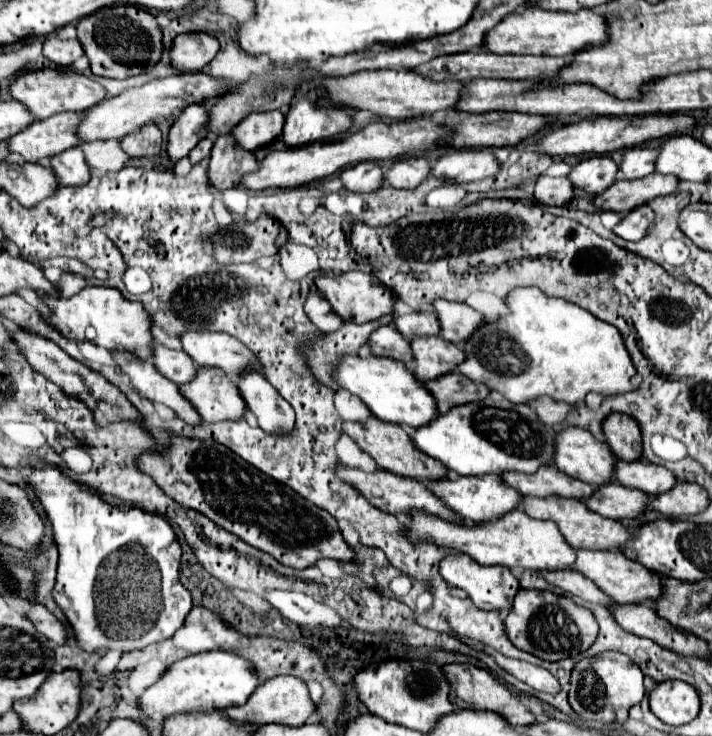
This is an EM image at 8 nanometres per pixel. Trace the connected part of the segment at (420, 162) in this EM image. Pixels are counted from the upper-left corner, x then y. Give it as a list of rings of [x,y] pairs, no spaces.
[[[406,156],[392,164],[392,168],[384,170],[384,184],[392,188],[406,188],[412,190],[420,182],[430,176],[430,162],[422,156]]]

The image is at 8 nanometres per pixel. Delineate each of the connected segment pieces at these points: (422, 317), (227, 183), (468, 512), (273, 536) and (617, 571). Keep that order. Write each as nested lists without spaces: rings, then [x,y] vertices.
[[[412,312],[406,316],[398,316],[394,318],[398,332],[410,342],[414,338],[422,338],[422,336],[438,336],[440,334],[440,322],[436,318],[436,312]]]
[[[222,134],[216,138],[210,164],[208,164],[208,184],[216,190],[228,190],[240,184],[244,174],[250,174],[258,168],[258,162],[252,152],[240,150],[232,134]]]
[[[488,474],[488,476],[480,476],[480,478],[468,478],[468,476],[460,476],[460,478],[444,478],[440,482],[432,482],[432,490],[438,498],[442,498],[456,514],[460,514],[462,518],[466,518],[468,522],[480,522],[480,520],[496,520],[502,518],[502,514],[508,514],[510,510],[520,508],[524,496],[508,486],[498,474]]]
[[[174,438],[170,448],[144,452],[138,466],[178,504],[206,514],[212,522],[250,546],[268,552],[284,566],[302,570],[314,566],[320,558],[334,558],[340,562],[352,562],[356,558],[356,552],[344,542],[334,516],[306,502],[292,488],[280,482],[276,484],[276,480],[248,466],[248,462],[236,458],[232,450],[218,442]]]
[[[576,550],[576,552],[578,552],[578,560],[572,568],[582,572],[584,576],[592,578],[618,604],[654,604],[662,596],[662,578],[660,578],[660,574],[656,574],[654,570],[648,570],[640,562],[634,562],[634,560],[626,558],[622,552],[616,552],[616,550],[610,550],[610,552]]]

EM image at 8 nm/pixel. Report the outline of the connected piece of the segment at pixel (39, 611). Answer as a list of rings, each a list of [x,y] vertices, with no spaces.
[[[28,602],[28,610],[26,610],[28,620],[36,626],[36,630],[40,634],[44,634],[48,640],[52,640],[54,644],[60,644],[66,640],[66,632],[64,626],[58,622],[58,618],[54,614],[50,614],[46,610],[46,606],[42,606],[40,602]]]

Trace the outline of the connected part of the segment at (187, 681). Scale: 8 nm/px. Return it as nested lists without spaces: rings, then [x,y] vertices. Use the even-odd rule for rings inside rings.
[[[208,650],[172,662],[162,678],[138,696],[136,704],[146,718],[168,718],[176,712],[212,712],[244,704],[258,684],[258,674],[250,662],[224,650]]]

